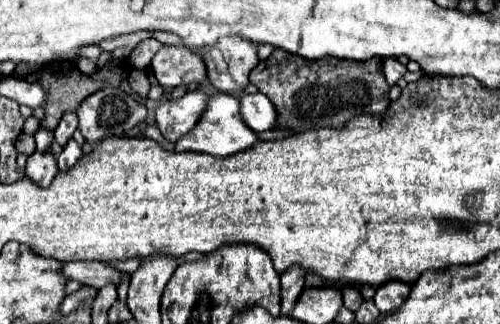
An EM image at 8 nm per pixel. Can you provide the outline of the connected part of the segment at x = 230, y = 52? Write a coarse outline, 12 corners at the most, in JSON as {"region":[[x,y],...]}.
{"region":[[243,37],[217,43],[227,61],[219,73],[209,59],[209,81],[223,93],[249,83],[259,63],[257,45]]}

